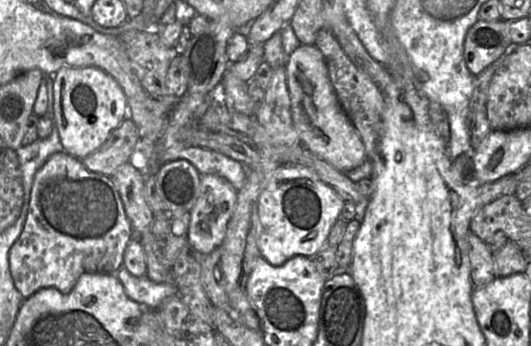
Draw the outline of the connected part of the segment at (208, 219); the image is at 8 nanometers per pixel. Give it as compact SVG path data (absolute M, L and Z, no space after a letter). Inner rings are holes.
M203 174L196 202L190 210L191 219L187 242L195 250L207 255L217 249L226 234L228 222L234 212L238 190L224 177L217 174Z

